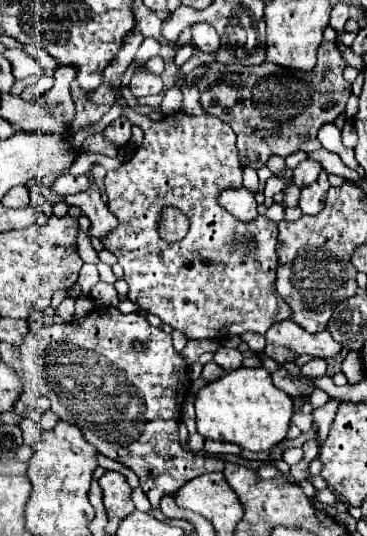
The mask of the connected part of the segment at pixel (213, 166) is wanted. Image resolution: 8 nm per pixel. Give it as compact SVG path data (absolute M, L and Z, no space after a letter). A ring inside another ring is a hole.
M133 28L133 32L131 32L129 36L125 36L125 42L123 42L123 46L121 46L121 50L119 50L119 56L117 56L115 60L111 60L113 66L109 66L107 70L103 70L103 80L111 82L113 90L117 92L115 102L117 102L119 106L125 106L125 108L123 108L123 116L125 116L127 120L131 120L133 124L137 124L137 126L145 132L143 144L137 148L137 152L135 152L127 162L123 162L117 170L111 170L111 172L105 174L105 190L107 190L107 198L109 198L109 200L107 200L107 206L109 206L109 210L119 218L119 226L117 226L117 230L111 232L111 236L107 236L107 238L103 240L103 246L117 256L119 264L121 264L123 270L125 270L125 282L129 284L129 294L127 294L127 298L129 298L131 302L135 302L141 310L159 316L163 324L169 324L173 330L183 332L187 338L191 338L191 340L201 340L201 338L211 338L211 340L215 340L215 338L221 338L221 336L239 336L239 334L243 334L243 332L265 334L275 322L281 322L281 320L291 318L291 308L289 308L287 302L275 292L277 224L271 222L271 220L267 220L265 216L259 216L255 222L239 222L237 218L231 218L231 214L227 214L225 208L219 206L219 200L217 200L217 198L219 198L219 192L223 192L223 190L227 190L227 188L241 188L243 168L239 166L239 156L237 156L237 148L235 148L235 132L231 130L231 126L227 126L225 122L221 122L219 118L215 118L215 116L211 116L211 114L189 116L189 114L183 114L183 112L169 114L169 116L165 116L163 120L153 122L149 116L139 114L137 110L133 110L133 108L127 106L127 102L125 102L125 98L123 98L123 94L121 94L121 84L119 84L119 82L121 82L123 74L127 72L127 68L131 66L131 62L133 62L133 58L135 58L135 52L137 52L137 48L141 46L141 42L143 42L143 34L141 34L137 28ZM163 202L171 202L173 206L183 206L183 210L187 210L187 216L191 218L191 230L187 232L187 238L183 238L183 242L167 244L167 242L161 242L161 238L155 234L155 218L159 218L159 206L163 206Z

